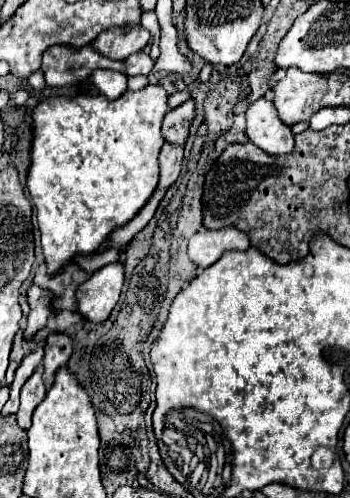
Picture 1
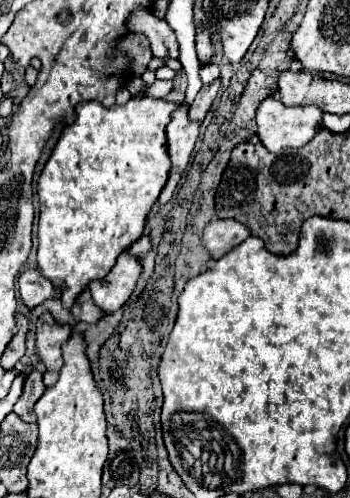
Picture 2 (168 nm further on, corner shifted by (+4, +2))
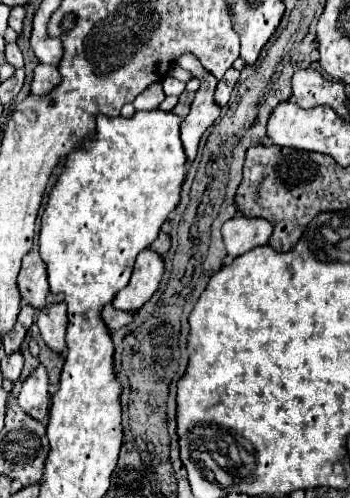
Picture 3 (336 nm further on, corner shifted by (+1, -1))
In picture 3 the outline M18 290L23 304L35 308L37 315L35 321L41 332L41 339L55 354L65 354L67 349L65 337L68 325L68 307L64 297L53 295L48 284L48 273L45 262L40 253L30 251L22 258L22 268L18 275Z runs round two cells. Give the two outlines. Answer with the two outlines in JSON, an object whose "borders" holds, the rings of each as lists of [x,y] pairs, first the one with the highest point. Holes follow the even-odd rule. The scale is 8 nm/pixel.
{"borders":[[[[30,251],[22,258],[22,268],[18,275],[18,290],[23,304],[35,308],[36,312],[64,301],[64,297],[53,295],[48,284],[48,273],[40,253]]],[[[61,301],[59,303],[45,305],[45,308],[38,310],[35,321],[41,332],[41,339],[55,354],[65,354],[67,349],[65,337],[68,325],[68,307],[66,303]]]]}

